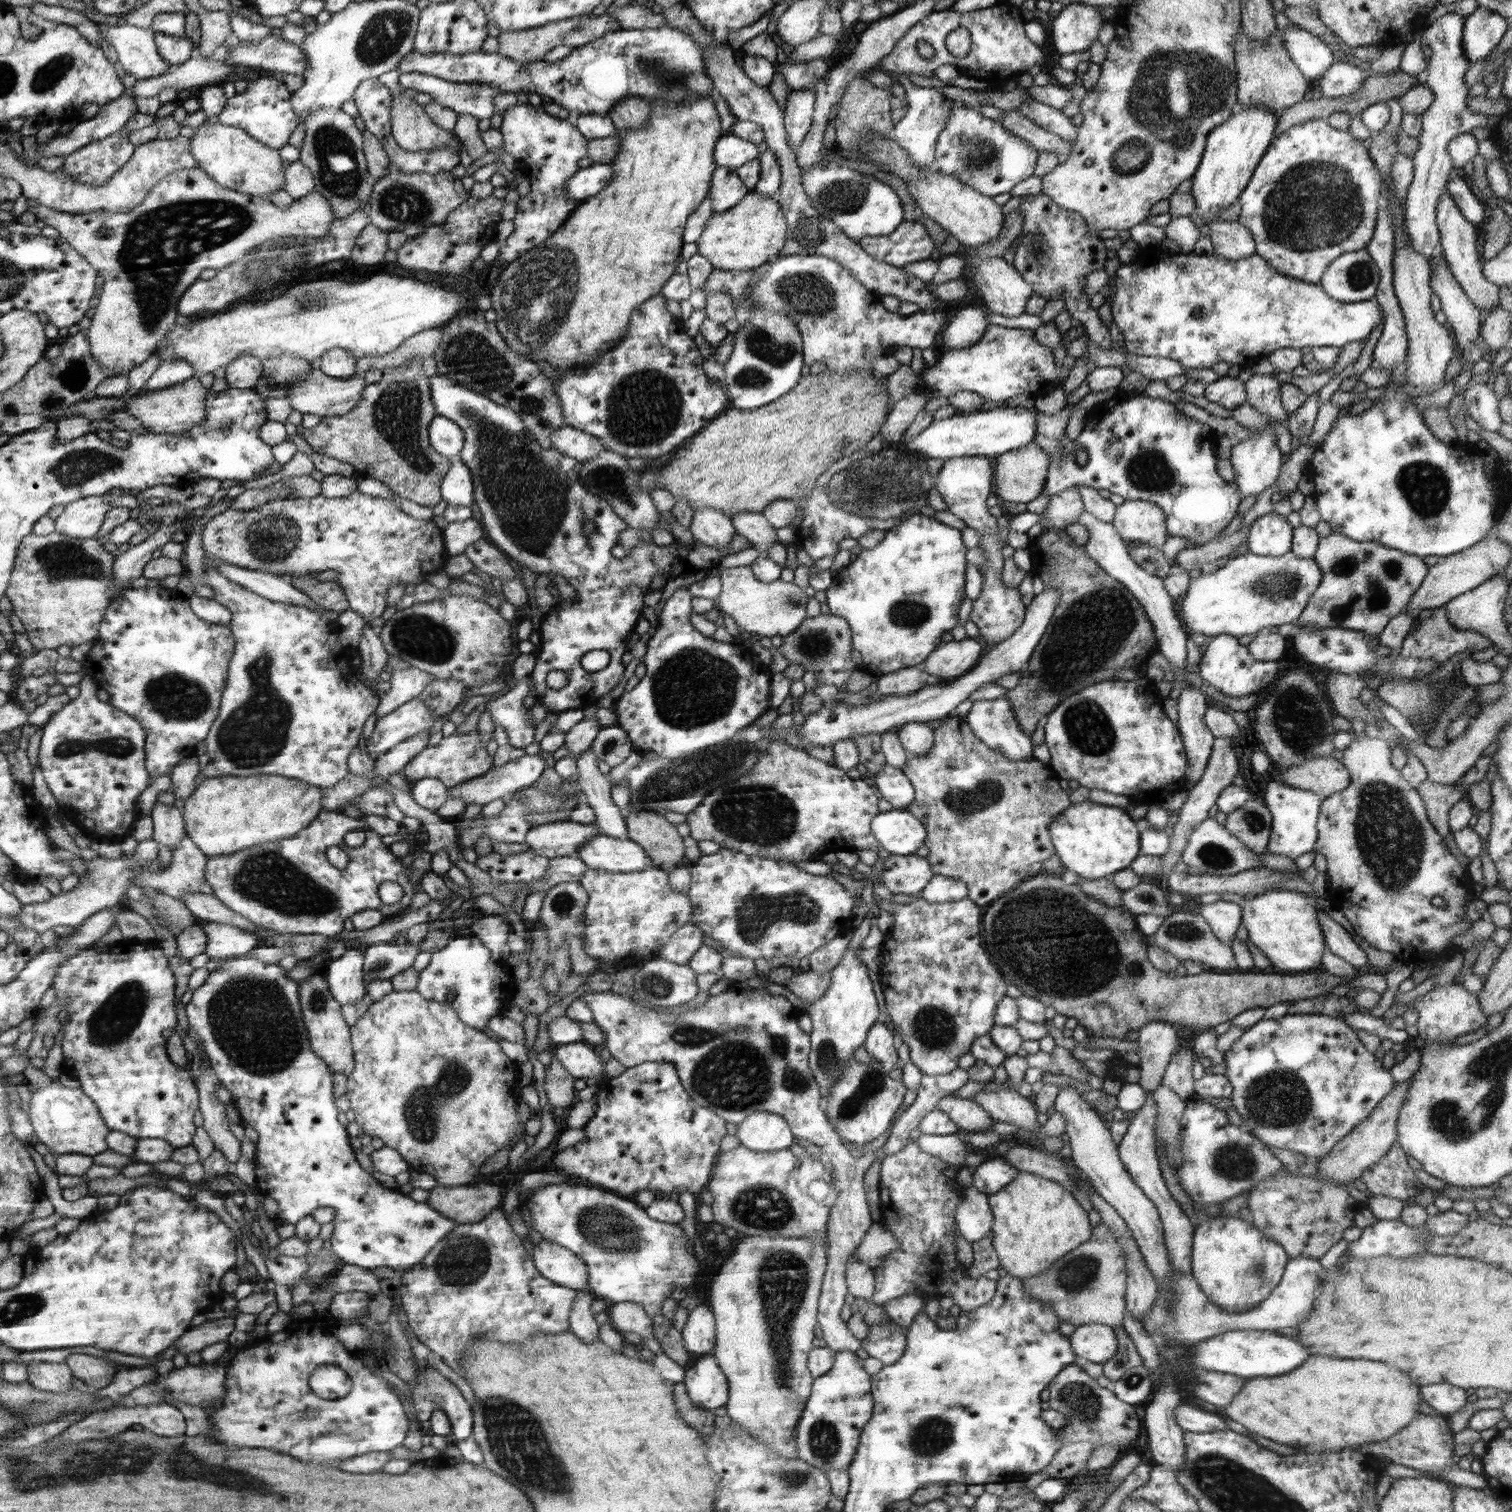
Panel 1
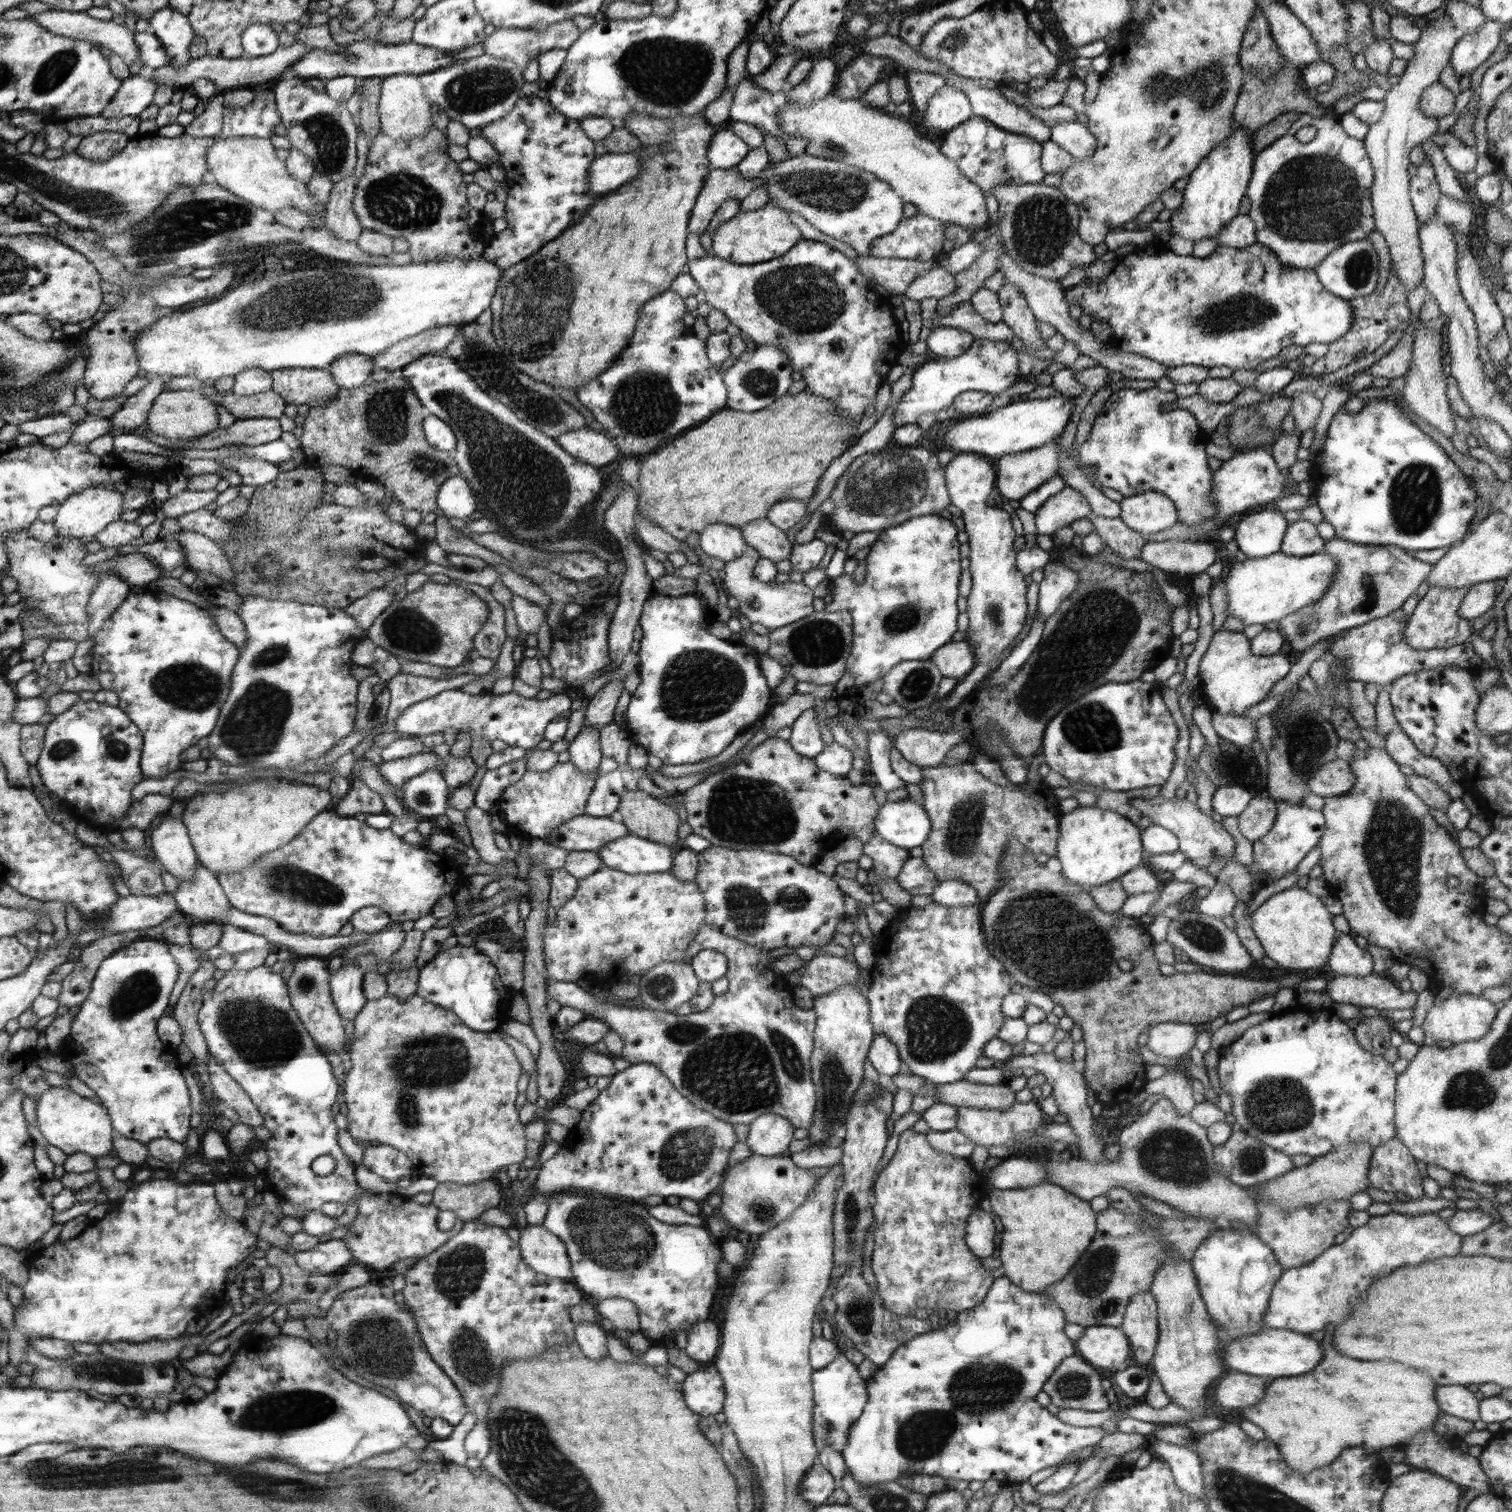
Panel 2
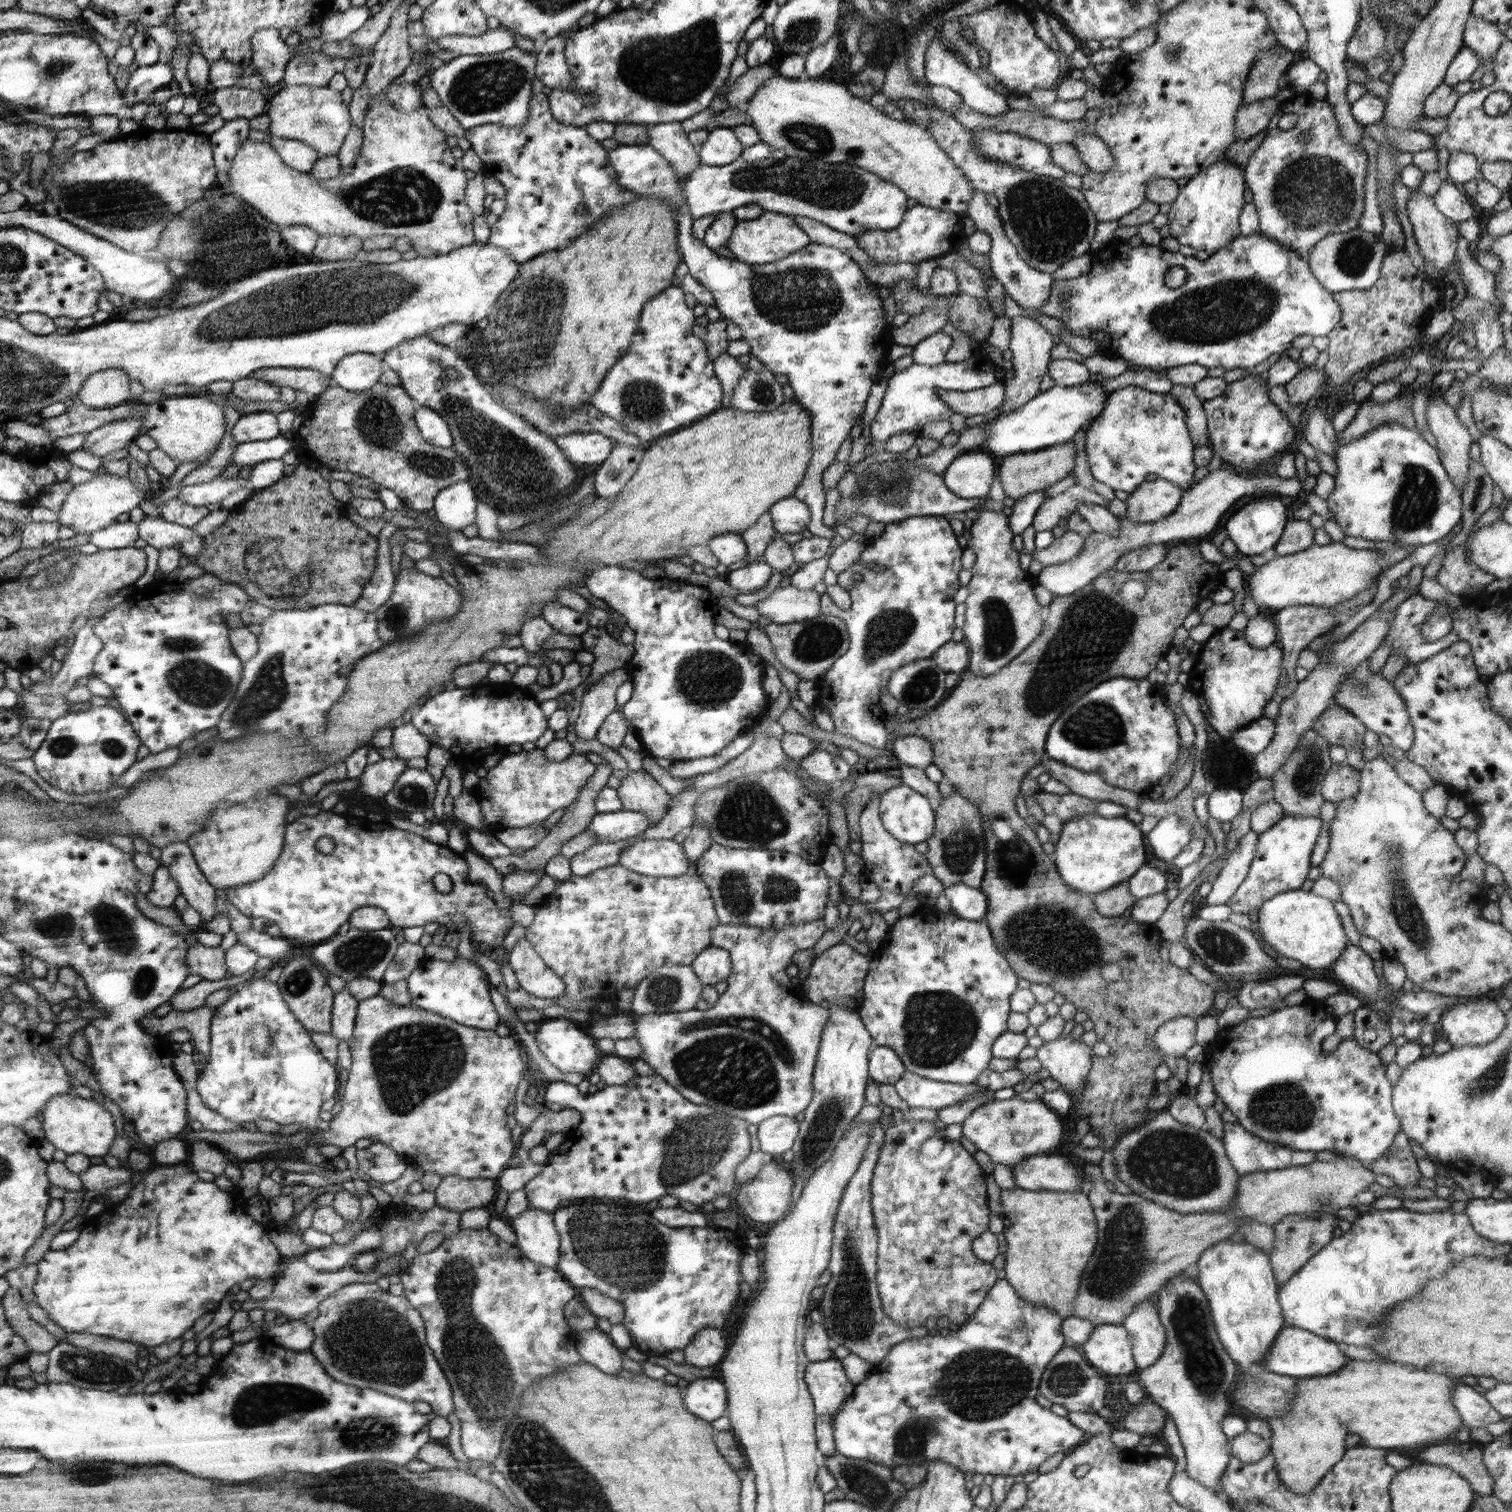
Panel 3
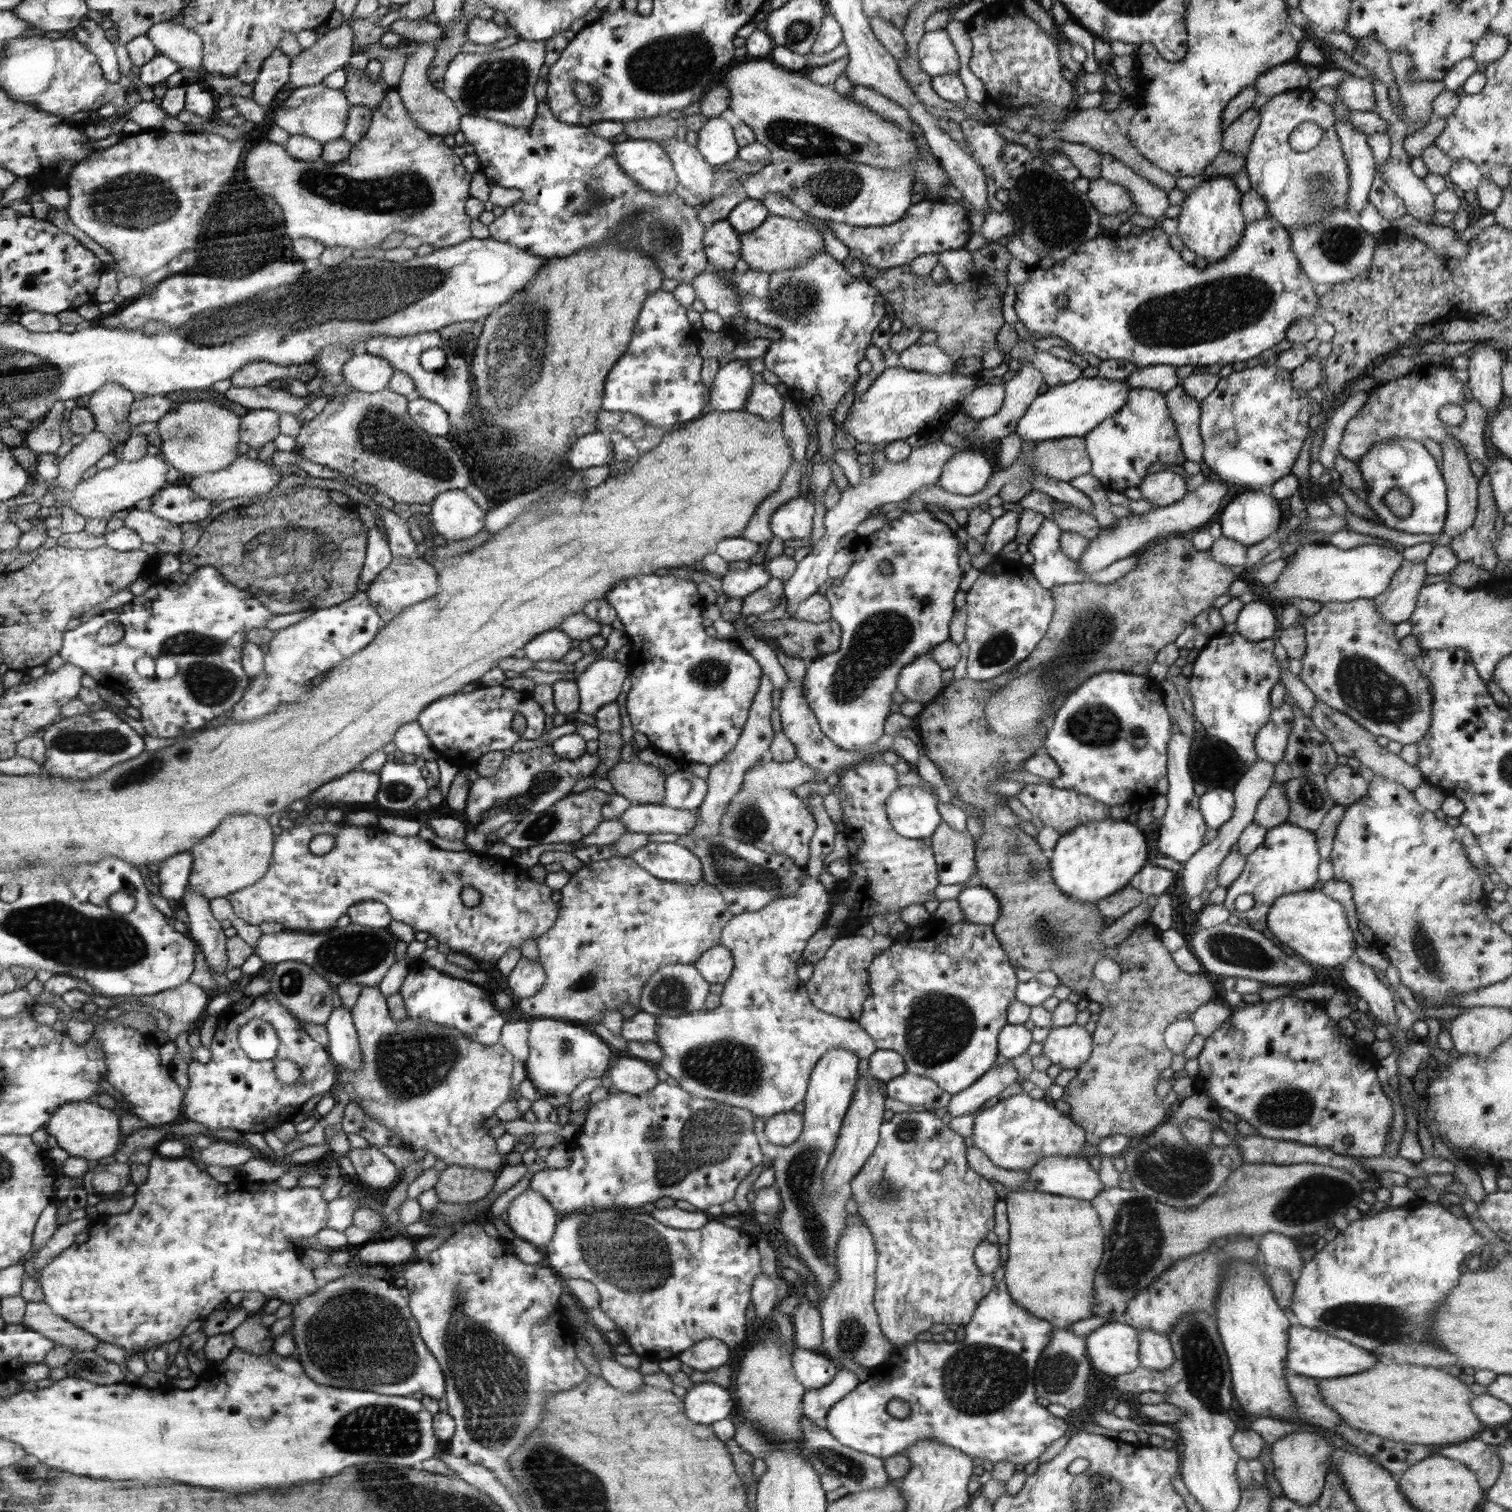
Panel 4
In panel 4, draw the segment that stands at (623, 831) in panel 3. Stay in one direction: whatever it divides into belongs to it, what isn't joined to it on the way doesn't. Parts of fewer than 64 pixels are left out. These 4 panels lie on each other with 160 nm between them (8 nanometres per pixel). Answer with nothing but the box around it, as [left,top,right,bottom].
[619,804,699,835]

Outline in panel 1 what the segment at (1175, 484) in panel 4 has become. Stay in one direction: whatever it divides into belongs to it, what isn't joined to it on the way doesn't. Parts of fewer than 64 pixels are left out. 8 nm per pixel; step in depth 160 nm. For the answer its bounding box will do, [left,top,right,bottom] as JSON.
[1113,500,1168,548]

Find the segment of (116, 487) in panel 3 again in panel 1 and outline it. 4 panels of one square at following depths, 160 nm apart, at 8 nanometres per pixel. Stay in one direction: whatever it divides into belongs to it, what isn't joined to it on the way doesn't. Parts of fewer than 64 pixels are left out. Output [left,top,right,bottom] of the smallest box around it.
[55,495,110,539]

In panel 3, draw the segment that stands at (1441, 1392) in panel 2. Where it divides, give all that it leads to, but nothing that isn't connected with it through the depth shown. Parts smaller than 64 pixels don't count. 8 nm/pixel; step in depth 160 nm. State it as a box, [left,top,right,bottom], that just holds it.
[1452,1384,1504,1428]

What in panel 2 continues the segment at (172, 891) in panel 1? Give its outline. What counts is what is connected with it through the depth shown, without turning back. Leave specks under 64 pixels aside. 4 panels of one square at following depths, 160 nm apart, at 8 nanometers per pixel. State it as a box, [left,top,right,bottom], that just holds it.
[172,862,233,922]

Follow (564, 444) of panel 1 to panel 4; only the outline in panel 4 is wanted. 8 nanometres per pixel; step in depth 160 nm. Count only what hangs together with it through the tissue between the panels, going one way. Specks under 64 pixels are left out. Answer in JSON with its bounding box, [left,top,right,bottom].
[569,431,613,470]

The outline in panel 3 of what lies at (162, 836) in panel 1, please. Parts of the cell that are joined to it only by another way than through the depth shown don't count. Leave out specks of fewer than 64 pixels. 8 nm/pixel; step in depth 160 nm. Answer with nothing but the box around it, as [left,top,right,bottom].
[160,841,218,929]

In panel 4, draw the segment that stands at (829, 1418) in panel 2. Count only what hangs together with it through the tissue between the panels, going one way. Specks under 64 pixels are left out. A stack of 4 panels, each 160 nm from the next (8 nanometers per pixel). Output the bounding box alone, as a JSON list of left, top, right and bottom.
[791,1346,839,1389]

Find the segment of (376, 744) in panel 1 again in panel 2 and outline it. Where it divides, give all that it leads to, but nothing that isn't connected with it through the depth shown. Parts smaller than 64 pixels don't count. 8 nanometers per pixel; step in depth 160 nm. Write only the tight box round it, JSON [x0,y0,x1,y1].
[392,689,576,749]

